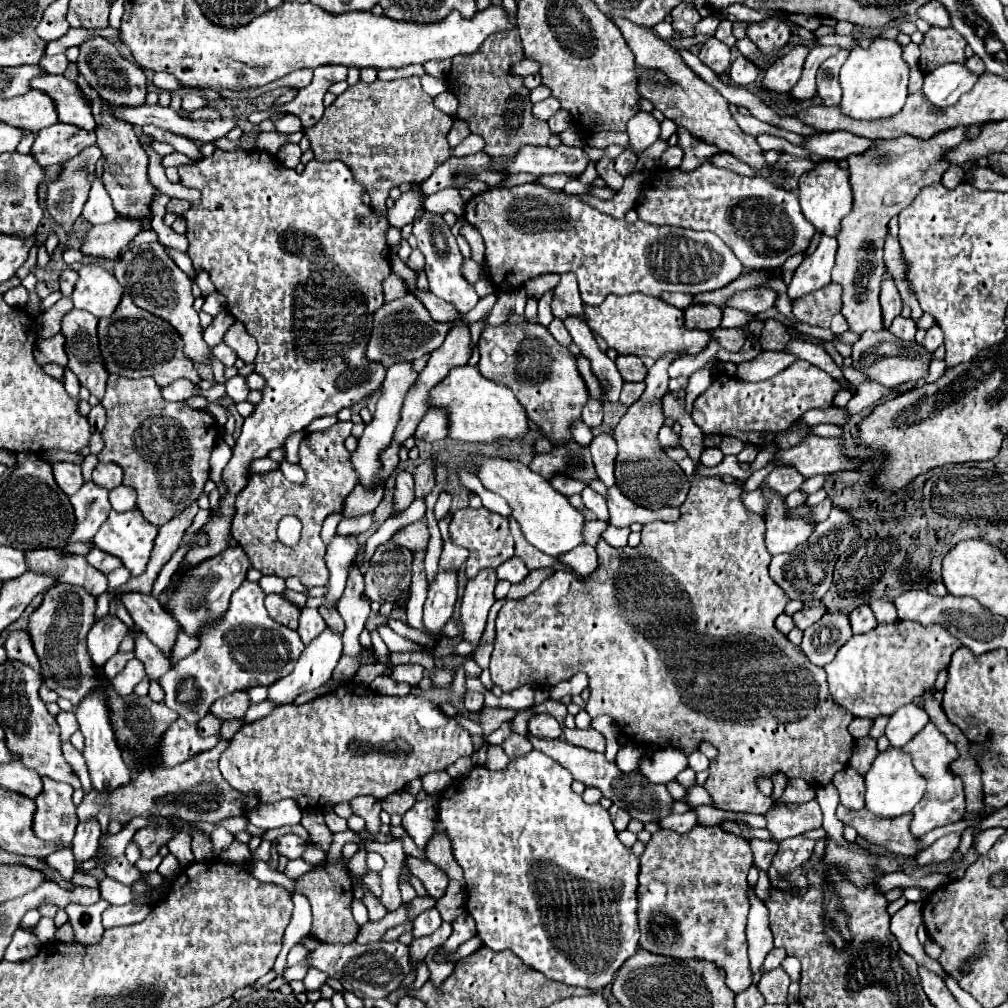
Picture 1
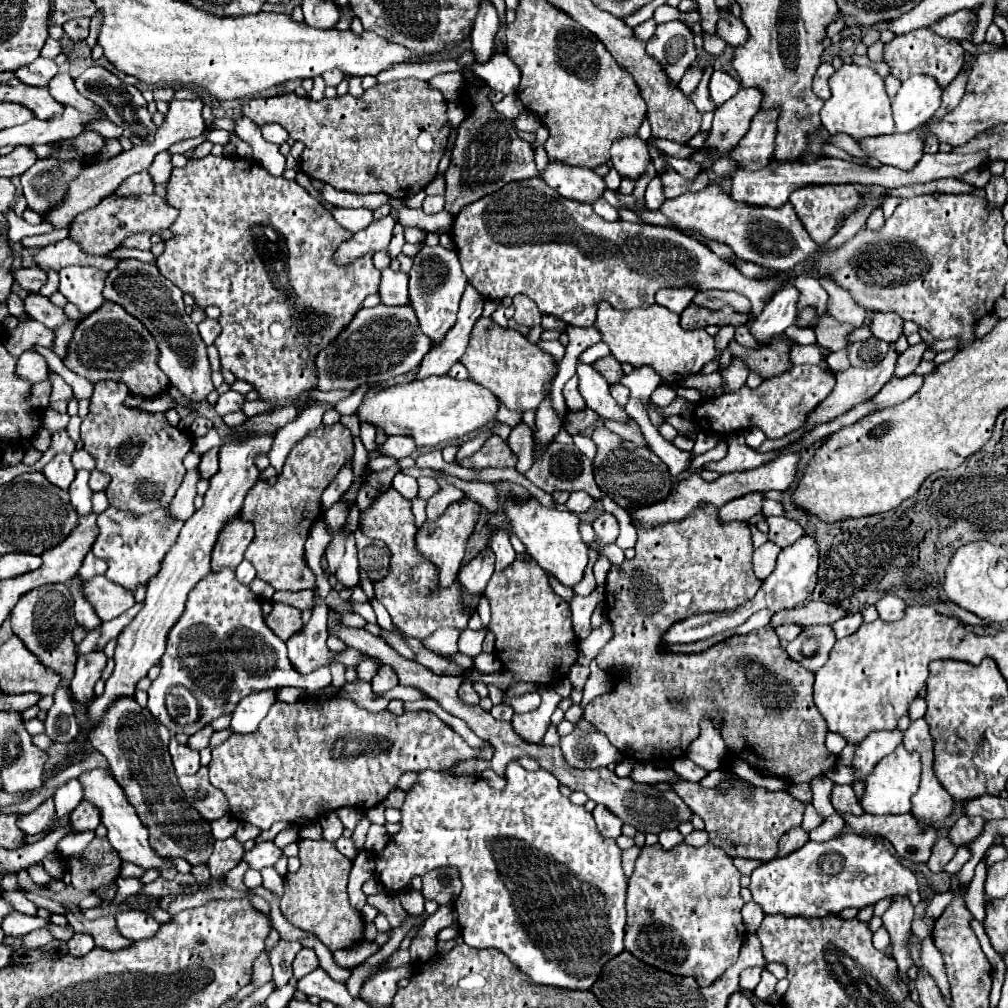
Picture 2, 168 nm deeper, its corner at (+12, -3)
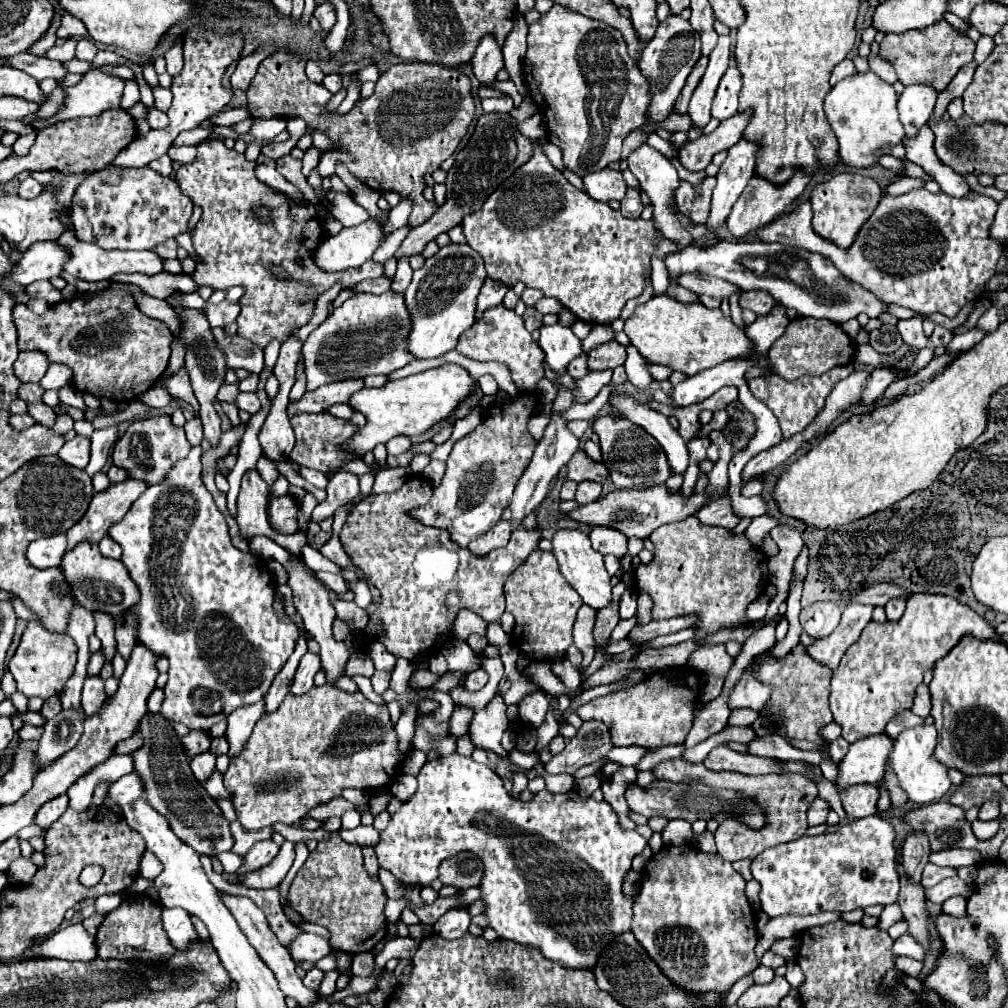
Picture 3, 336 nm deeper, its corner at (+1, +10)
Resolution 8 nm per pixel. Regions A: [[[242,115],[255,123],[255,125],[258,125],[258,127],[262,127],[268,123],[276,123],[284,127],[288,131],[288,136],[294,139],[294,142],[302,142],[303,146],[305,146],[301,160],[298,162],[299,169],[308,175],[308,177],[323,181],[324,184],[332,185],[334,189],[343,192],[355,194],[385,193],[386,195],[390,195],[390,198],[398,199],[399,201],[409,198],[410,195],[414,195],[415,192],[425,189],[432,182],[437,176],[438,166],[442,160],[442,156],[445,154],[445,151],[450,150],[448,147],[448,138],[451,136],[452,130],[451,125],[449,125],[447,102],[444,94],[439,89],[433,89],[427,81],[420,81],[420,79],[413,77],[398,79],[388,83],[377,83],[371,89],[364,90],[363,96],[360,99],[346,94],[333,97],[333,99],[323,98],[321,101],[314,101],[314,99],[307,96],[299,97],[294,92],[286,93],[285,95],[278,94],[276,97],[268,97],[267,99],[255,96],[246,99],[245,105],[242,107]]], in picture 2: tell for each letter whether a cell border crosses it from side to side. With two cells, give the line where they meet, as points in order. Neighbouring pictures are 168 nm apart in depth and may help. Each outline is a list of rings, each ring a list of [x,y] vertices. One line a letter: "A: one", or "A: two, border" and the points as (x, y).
A: one

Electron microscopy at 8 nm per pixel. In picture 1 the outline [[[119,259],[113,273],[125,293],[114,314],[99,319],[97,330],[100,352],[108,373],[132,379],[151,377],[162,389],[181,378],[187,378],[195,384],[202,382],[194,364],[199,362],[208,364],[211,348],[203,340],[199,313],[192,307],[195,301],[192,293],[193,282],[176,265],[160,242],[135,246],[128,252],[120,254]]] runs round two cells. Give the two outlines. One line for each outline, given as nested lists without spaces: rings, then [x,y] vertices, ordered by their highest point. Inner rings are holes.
[[[154,242],[135,246],[120,254],[119,259],[113,273],[123,286],[125,294],[129,294],[136,306],[155,314],[176,328],[184,342],[185,357],[195,363],[208,364],[211,348],[203,340],[199,313],[192,307],[195,301],[192,293],[193,282],[172,260],[164,245]]]
[[[124,293],[112,316],[99,319],[97,337],[108,373],[132,379],[151,377],[162,389],[181,378],[195,384],[202,382],[194,368],[195,362],[185,357],[184,342],[176,328],[136,306],[129,294]]]

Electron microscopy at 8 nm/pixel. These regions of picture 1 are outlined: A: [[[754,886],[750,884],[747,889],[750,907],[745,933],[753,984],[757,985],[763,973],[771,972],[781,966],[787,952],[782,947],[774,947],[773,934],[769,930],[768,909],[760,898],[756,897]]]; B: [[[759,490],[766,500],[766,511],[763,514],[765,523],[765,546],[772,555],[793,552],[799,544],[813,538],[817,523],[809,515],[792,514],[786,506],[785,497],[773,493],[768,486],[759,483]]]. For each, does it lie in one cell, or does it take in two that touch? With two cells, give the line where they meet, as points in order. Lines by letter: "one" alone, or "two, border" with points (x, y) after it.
A: two, border (774, 947), (761, 963), (759, 969), (761, 974)
B: one

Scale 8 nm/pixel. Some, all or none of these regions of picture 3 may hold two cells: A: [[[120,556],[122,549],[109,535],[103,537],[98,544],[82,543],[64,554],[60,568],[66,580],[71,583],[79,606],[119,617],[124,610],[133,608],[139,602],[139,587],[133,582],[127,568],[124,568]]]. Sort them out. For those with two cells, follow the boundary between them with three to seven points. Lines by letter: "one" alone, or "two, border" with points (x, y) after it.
A: two, border (98, 544), (98, 549), (103, 555), (119, 559)

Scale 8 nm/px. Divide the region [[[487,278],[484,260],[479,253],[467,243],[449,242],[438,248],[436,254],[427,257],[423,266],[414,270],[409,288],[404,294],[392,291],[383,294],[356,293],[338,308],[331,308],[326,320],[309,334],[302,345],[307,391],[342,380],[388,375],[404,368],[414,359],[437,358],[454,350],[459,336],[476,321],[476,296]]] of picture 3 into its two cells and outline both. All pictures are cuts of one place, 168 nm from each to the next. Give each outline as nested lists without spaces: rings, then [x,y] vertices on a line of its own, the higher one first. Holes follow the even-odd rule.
[[[449,242],[441,246],[436,254],[427,257],[423,266],[414,270],[404,292],[412,320],[407,348],[414,359],[441,357],[456,348],[459,336],[476,321],[476,296],[487,278],[483,258],[467,243]]]
[[[392,291],[383,294],[356,293],[338,308],[331,308],[326,320],[309,334],[309,338],[302,345],[301,356],[307,375],[307,391],[342,380],[364,379],[369,375],[388,375],[404,368],[414,360],[413,354],[407,348],[411,329],[411,314],[404,294]]]

